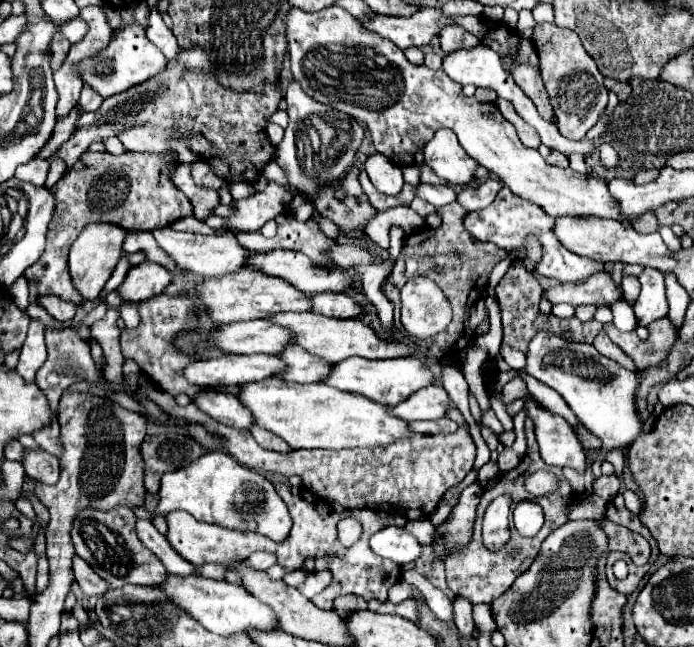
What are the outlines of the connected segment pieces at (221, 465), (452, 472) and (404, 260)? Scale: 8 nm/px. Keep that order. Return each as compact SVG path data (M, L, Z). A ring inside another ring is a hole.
M220 451L204 453L204 457L198 457L192 465L166 473L162 477L158 495L160 503L152 516L143 515L141 507L132 508L137 518L151 520L158 515L166 517L168 513L180 509L190 513L198 521L216 523L240 531L256 531L270 537L272 541L288 539L288 533L292 529L292 517L288 513L288 507L274 491L274 485L266 477L246 467L240 467L230 455Z
M194 403L182 407L180 417L198 423L220 437L228 453L250 469L282 473L286 477L298 475L312 493L322 499L332 499L346 509L366 507L390 515L402 515L406 519L428 519L436 511L444 493L468 475L476 459L476 445L464 427L450 435L416 433L412 439L396 441L386 449L294 449L290 453L276 453L262 449L250 431L224 427L222 423L204 415L204 411L196 411Z
M458 205L458 215L452 213L450 217L444 217L444 223L442 223L442 227L436 229L436 235L432 233L432 229L426 229L426 237L410 235L406 239L406 245L400 251L400 257L396 259L396 269L394 269L394 279L398 283L406 283L418 275L436 281L436 285L444 291L444 295L452 303L452 309L454 309L452 325L448 325L448 329L440 331L434 337L432 347L426 349L426 353L436 359L442 359L444 353L458 351L472 341L474 335L472 335L472 329L466 327L466 315L468 315L470 307L484 295L488 277L490 277L490 271L494 269L494 265L508 257L508 253L504 253L504 249L500 249L498 245L474 241L474 237L470 233L466 233L466 229L464 229L464 217L466 217L466 211Z

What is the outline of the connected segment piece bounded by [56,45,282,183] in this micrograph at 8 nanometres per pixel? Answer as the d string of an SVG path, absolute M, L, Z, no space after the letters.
M192 45L192 49L180 49L178 59L168 61L164 73L158 73L120 95L104 99L98 111L84 113L76 123L76 133L60 145L56 157L66 163L66 175L90 143L104 141L128 127L148 123L172 131L172 139L192 137L188 147L194 149L194 153L226 183L254 183L264 167L276 159L276 147L268 143L266 137L266 121L278 109L280 99L282 91L278 81L264 85L260 93L236 93L234 89L224 89L224 85L216 81L212 61L208 61L204 49Z

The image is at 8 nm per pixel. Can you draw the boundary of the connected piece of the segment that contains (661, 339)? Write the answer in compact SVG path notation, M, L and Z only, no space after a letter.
M666 317L652 323L652 331L646 341L642 341L634 331L620 333L612 323L604 325L604 331L618 347L624 349L624 353L628 357L634 359L634 363L640 371L650 369L650 367L658 367L670 355L674 343L678 339L676 327Z

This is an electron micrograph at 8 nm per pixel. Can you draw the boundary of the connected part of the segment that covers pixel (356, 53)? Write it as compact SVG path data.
M338 5L316 13L292 9L286 15L286 27L294 79L316 101L364 123L376 151L392 163L420 165L424 145L438 129L446 127L456 133L470 157L500 177L514 195L542 207L550 217L632 221L622 217L620 205L610 195L604 179L546 165L536 149L522 145L514 125L502 117L496 103L480 103L476 97L466 97L462 85L456 85L442 69L432 71L426 65L408 63L402 49L364 29L346 9Z

